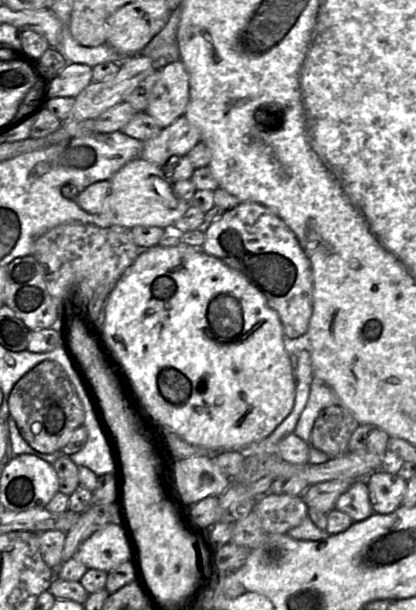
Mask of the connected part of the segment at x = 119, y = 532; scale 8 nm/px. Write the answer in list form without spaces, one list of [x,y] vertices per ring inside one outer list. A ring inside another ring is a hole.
[[[119,521],[109,523],[85,540],[73,557],[88,569],[110,572],[124,562],[132,564],[131,540]]]

